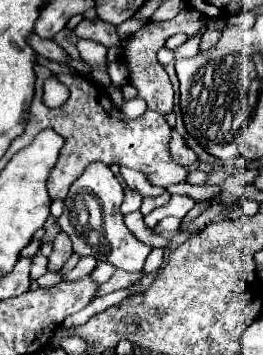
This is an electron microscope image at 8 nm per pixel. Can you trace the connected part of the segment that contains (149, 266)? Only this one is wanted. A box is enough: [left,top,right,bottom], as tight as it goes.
[143,248,164,275]

